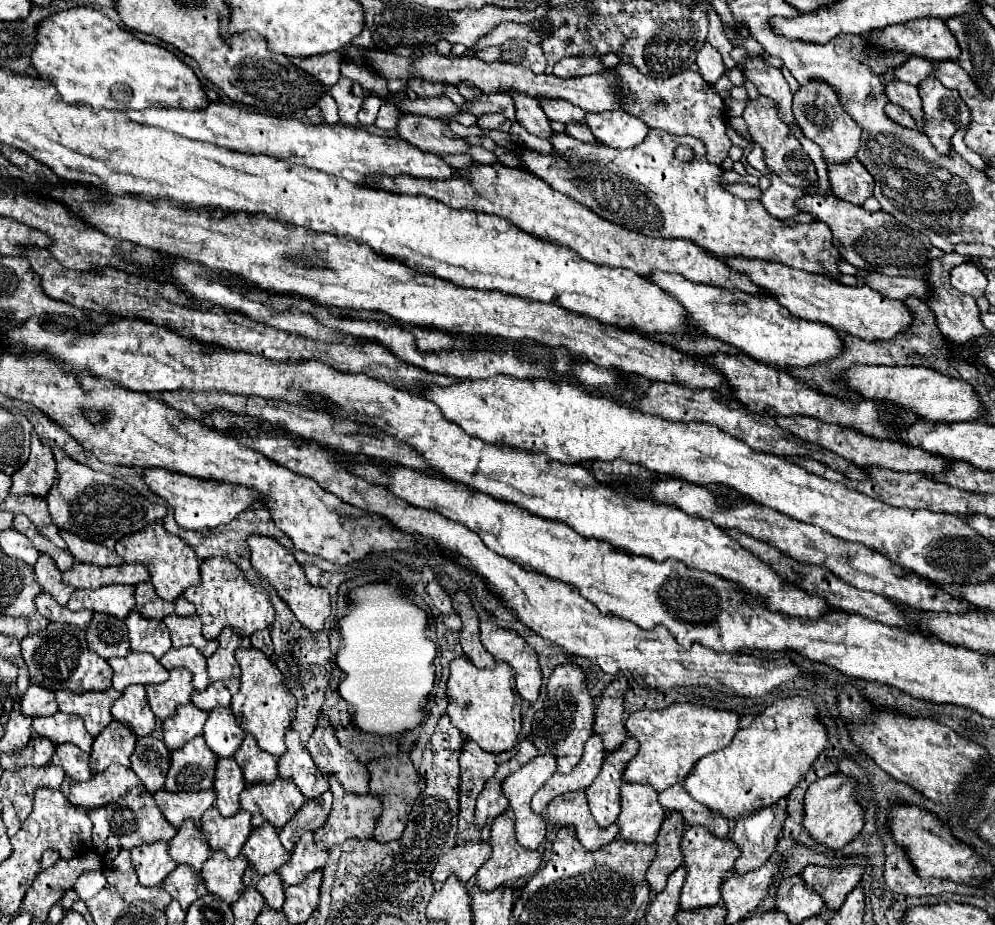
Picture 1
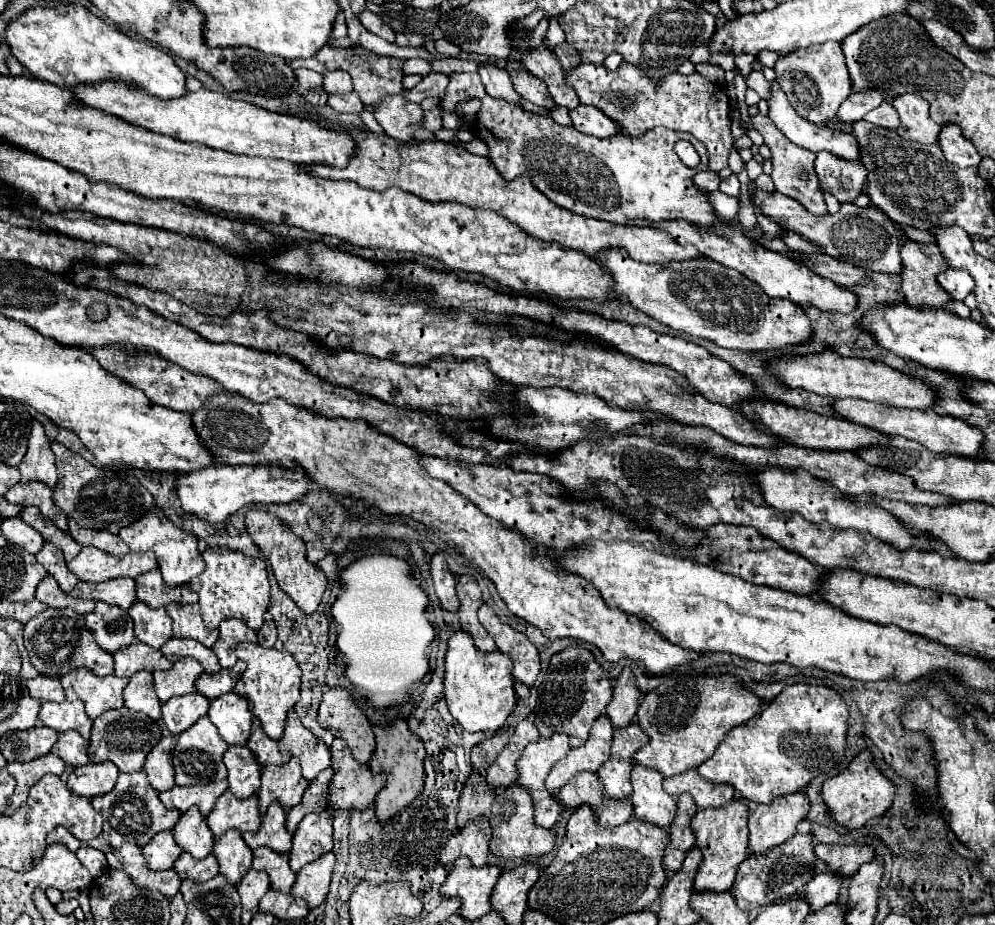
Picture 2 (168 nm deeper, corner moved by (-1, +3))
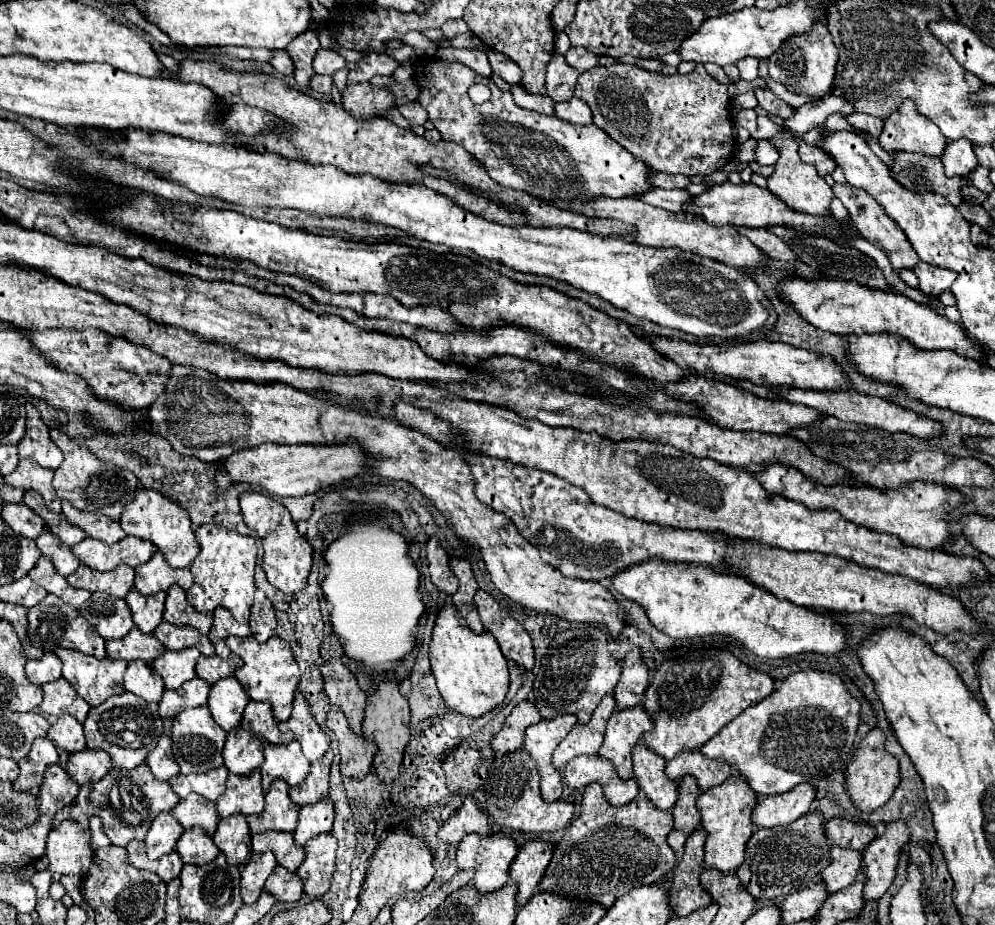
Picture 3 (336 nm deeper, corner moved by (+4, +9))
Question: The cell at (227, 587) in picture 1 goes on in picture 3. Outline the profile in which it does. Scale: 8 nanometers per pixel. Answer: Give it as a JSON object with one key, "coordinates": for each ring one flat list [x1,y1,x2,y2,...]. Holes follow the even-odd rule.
{"coordinates":[[211,523,201,525,195,531,195,535,201,545,201,551,191,565,195,583,187,591,187,603,201,613,211,613,215,607,225,607,233,613,233,617,239,623,247,623,255,595,255,581,253,581,255,563,257,563,255,539,251,535,241,535]]}

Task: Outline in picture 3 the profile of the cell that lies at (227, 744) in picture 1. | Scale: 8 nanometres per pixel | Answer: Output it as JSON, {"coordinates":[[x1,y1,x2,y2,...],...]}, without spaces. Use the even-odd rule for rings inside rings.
{"coordinates":[[225,677,217,685,211,687,207,707,211,711,211,717,215,719,215,723,221,729,231,731,233,727,237,727,241,723,243,709,251,701,245,695,247,695,245,689,241,687,241,683,237,683,235,677]]}

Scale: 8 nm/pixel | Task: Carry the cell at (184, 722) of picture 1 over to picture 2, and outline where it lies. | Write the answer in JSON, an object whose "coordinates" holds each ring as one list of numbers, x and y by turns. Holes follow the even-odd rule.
{"coordinates":[[192,693,186,697,174,697,162,705,162,719,170,733,180,735,190,725,194,725,200,717,206,715,210,701,200,693]]}

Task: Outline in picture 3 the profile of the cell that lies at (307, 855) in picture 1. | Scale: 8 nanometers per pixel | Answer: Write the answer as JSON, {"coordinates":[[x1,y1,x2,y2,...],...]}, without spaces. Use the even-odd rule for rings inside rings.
{"coordinates":[[329,797,313,805,305,805,299,809,299,823,295,829,295,843,305,845,309,839,317,837,319,833,331,831,333,825,333,803]]}

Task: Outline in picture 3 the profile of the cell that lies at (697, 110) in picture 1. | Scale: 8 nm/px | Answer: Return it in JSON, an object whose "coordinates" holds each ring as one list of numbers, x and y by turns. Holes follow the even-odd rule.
{"coordinates":[[613,63,613,65,607,65,607,67,595,67,595,69,589,69,585,73,579,75,577,79,577,87,575,87,575,97,587,101,587,105,591,107,593,111,593,123,603,129,605,133,611,135,613,141,617,141,623,149,627,149,631,155,635,155,637,159,641,159,647,167,651,167,653,171,661,171,661,173,681,173,681,175,687,175,687,177,693,177,693,175,709,175,721,167,725,167,731,157,733,157,733,151,735,151,735,137,733,137,733,123,731,123,731,117,729,117,729,111,727,111,727,105,729,105,729,95,727,95,727,85,721,85,719,81,715,81,703,65,697,65,689,75,669,75,669,77,663,77,659,73,651,73,651,71,645,71,641,67,635,67,635,65,623,65,623,63]]}

